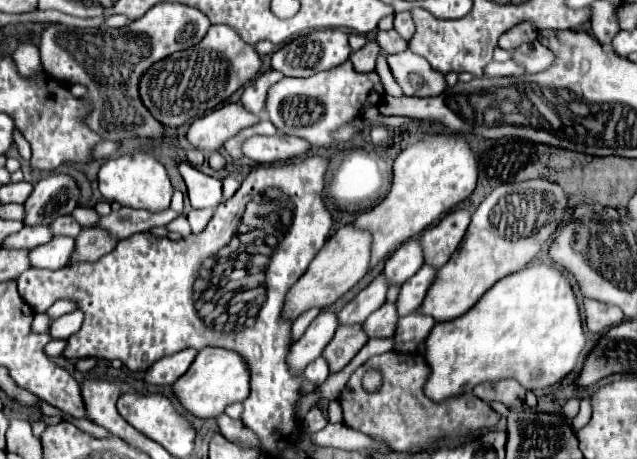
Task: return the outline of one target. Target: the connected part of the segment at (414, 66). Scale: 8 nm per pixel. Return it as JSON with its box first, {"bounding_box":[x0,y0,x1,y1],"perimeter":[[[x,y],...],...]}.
{"bounding_box":[386,50,446,96],"perimeter":[[[410,50],[386,58],[390,72],[406,96],[438,96],[446,88],[444,74],[430,68],[430,64]]]}

